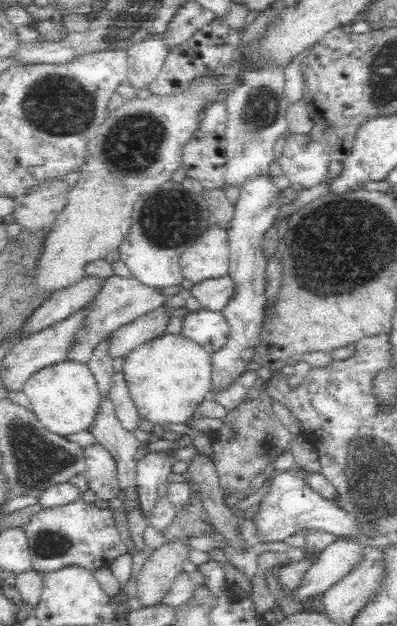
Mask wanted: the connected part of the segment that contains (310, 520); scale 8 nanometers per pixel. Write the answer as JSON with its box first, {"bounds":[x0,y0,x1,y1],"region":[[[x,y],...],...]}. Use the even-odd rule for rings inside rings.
{"bounds":[251,465,355,545],"region":[[[293,465],[289,470],[279,471],[273,478],[273,485],[271,491],[263,497],[255,512],[251,513],[251,523],[255,528],[255,545],[261,543],[261,545],[267,545],[267,543],[281,543],[281,541],[287,541],[291,535],[300,534],[303,529],[309,530],[324,530],[329,533],[333,533],[336,536],[354,535],[355,534],[355,520],[353,516],[345,512],[341,512],[341,509],[334,506],[331,500],[324,499],[315,494],[309,487],[306,487],[301,482],[301,473],[305,472],[300,467]]]}

